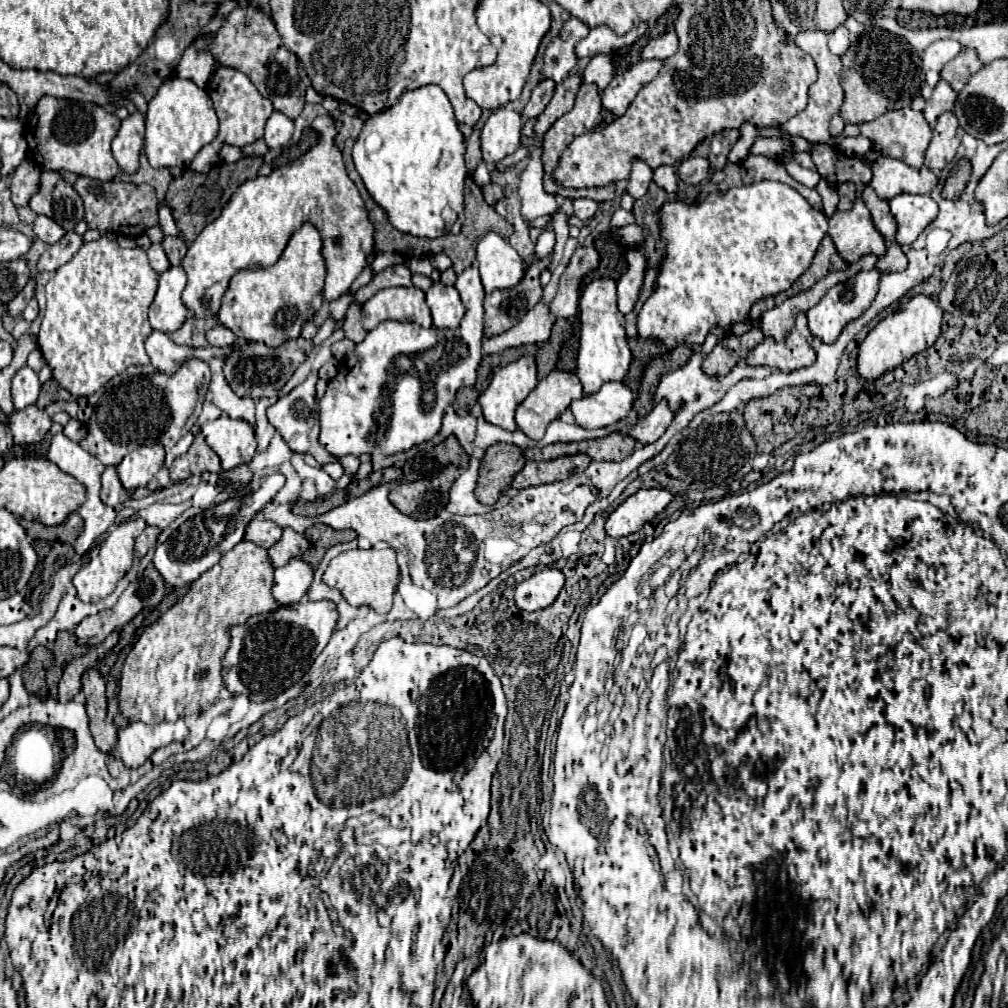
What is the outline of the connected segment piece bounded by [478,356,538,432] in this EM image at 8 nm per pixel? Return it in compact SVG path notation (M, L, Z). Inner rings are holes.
M522 356L504 368L496 368L490 386L478 398L484 418L494 426L514 432L514 412L536 382L536 362L530 356Z

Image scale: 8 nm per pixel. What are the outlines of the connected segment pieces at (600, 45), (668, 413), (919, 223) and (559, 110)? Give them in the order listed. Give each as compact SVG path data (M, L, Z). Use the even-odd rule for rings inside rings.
M640 24L634 30L630 30L628 34L616 36L608 26L596 26L590 30L590 34L584 40L580 40L576 44L576 56L592 58L596 54L612 54L612 52L620 50L622 46L634 44L646 32L646 28L648 28L646 24Z
M660 400L654 406L654 410L630 430L630 436L636 438L640 444L652 444L666 432L670 422L672 422L672 410L668 402Z
M900 194L890 200L890 210L898 222L898 244L912 244L922 230L938 216L938 204L930 196Z
M568 76L564 82L560 82L560 84L556 86L554 98L552 98L550 104L546 106L546 110L536 118L534 136L536 136L538 140L542 140L542 136L546 134L546 130L548 130L562 114L566 114L568 110L572 110L578 88L580 88L580 78L578 78L578 76Z

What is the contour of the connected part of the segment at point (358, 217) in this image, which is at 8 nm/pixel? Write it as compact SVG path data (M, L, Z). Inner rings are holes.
M324 114L314 118L312 128L318 130L320 142L298 160L276 168L270 176L254 178L238 186L222 214L210 222L190 244L182 268L188 274L188 284L182 292L184 306L196 318L216 316L230 278L240 270L268 268L284 250L292 232L310 222L322 232L322 256L326 258L324 298L338 300L348 292L354 278L366 266L366 254L372 252L374 226L364 208L358 188L348 178L342 152L334 146L336 124ZM340 238L340 244L336 244Z

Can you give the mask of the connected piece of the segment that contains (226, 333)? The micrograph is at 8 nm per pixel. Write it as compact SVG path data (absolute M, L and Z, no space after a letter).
M216 326L216 328L208 330L206 338L212 346L230 346L230 344L236 342L236 336L232 334L232 330L228 330L224 326Z

